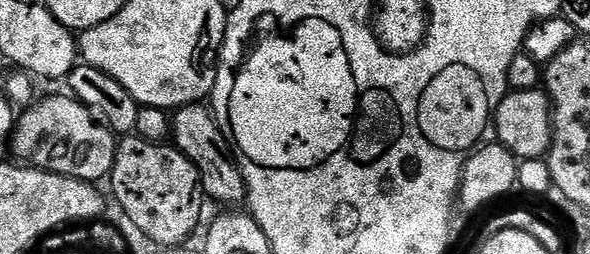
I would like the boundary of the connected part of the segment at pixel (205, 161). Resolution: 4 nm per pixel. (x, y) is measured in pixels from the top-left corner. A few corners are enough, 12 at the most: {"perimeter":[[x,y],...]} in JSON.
{"perimeter":[[186,105],[172,141],[222,207],[247,200],[246,181],[213,112]]}

